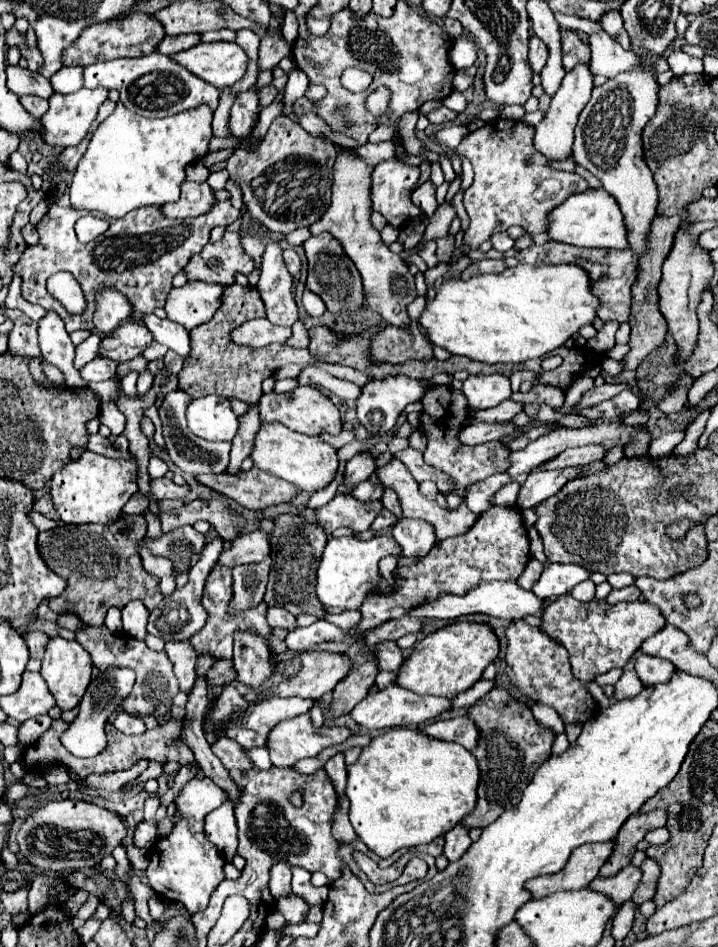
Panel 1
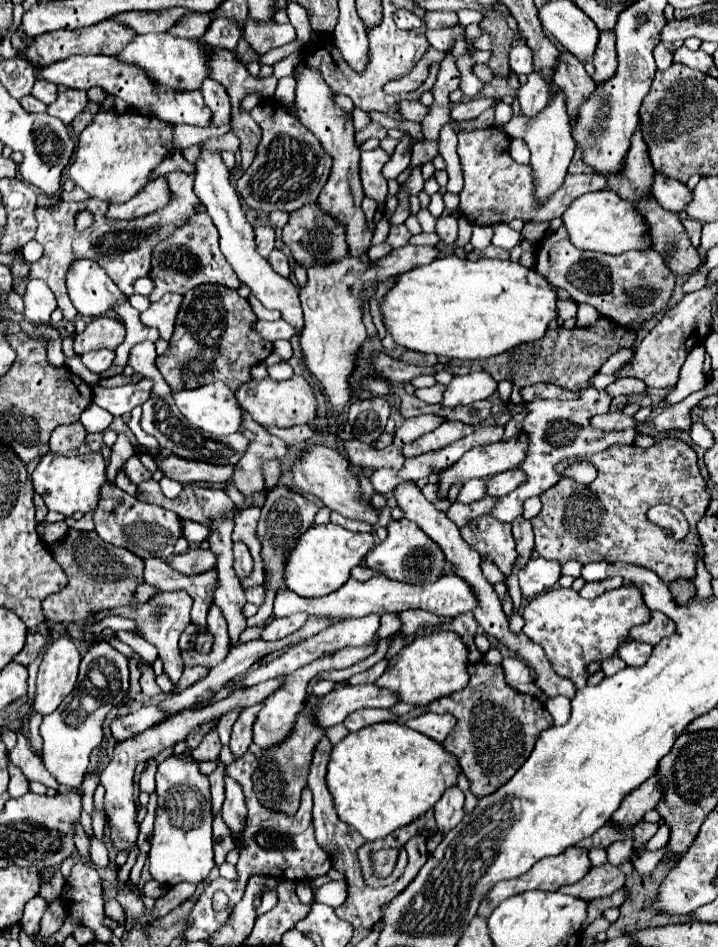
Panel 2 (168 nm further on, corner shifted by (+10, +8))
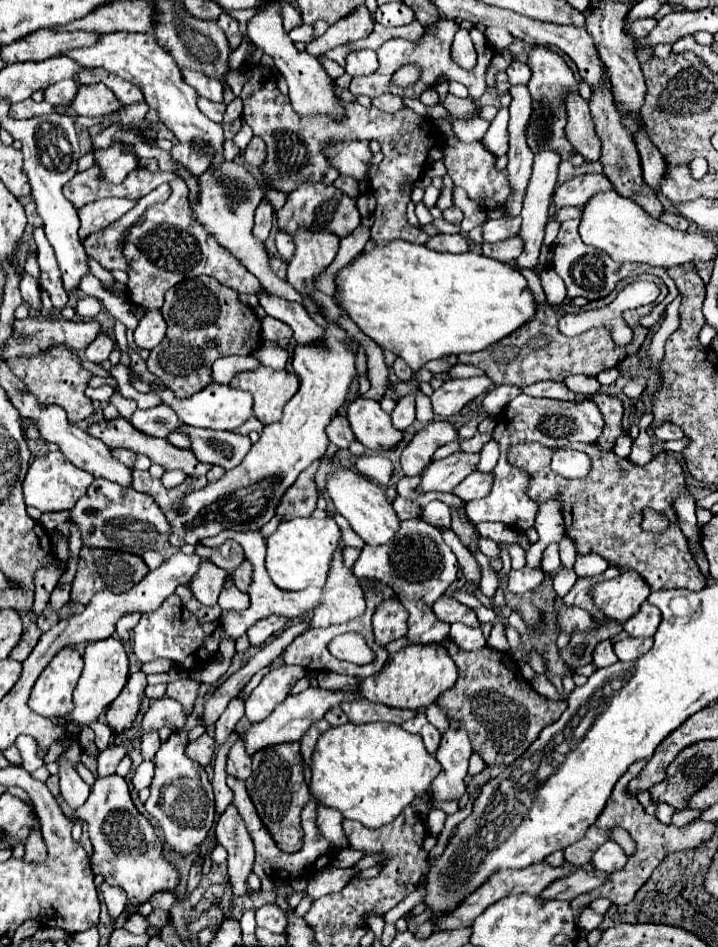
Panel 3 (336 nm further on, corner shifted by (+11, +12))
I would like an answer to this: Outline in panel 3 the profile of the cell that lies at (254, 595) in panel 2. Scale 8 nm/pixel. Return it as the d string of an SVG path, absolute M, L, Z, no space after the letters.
M245 560L245 562L241 564L241 568L237 568L231 576L235 578L235 586L237 586L241 592L247 592L247 590L249 590L249 580L251 580L251 576L253 576L253 566L249 564L249 560Z

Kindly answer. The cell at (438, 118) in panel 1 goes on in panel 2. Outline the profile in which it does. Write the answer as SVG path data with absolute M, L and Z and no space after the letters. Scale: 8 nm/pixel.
M400 100L400 102L398 102L398 112L400 112L406 120L422 122L422 118L428 114L428 108L426 108L426 106L422 106L418 100L416 100L416 102Z

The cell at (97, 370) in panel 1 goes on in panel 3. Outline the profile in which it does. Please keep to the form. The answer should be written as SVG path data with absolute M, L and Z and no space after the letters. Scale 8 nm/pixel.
M99 334L99 336L85 348L85 358L91 360L91 362L101 364L101 362L105 362L105 360L109 358L113 346L115 346L115 342L113 342L107 334Z

